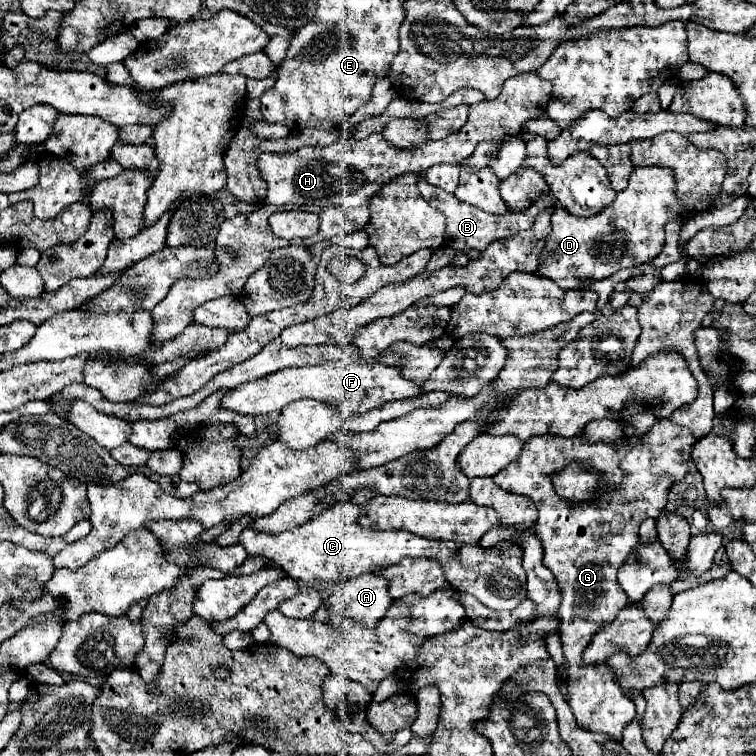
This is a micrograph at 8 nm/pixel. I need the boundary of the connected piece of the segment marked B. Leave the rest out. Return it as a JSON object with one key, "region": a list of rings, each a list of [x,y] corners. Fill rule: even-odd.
{"region":[[[419,177],[419,181],[417,181],[417,189],[421,191],[421,195],[423,195],[435,209],[439,209],[439,211],[443,213],[443,217],[447,217],[447,229],[445,218],[445,231],[443,231],[443,245],[445,245],[445,247],[453,247],[453,249],[457,249],[457,251],[459,251],[459,249],[461,249],[461,251],[463,251],[463,249],[479,249],[479,251],[483,251],[483,249],[485,249],[491,241],[495,241],[495,239],[513,237],[513,235],[517,235],[519,231],[529,229],[529,227],[535,223],[535,217],[537,217],[539,213],[543,213],[543,211],[551,209],[551,205],[555,203],[555,197],[553,197],[549,191],[545,191],[543,195],[535,197],[535,201],[533,201],[529,207],[525,207],[523,211],[517,211],[517,213],[515,213],[513,209],[507,209],[507,213],[495,215],[495,213],[485,213],[485,211],[481,211],[479,207],[467,205],[467,203],[459,201],[459,199],[457,199],[455,195],[451,195],[451,193],[443,193],[443,189],[439,189],[439,187],[427,183],[423,177]]]}

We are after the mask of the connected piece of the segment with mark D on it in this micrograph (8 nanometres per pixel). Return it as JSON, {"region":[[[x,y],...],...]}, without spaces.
{"region":[[[635,167],[629,177],[627,189],[619,191],[611,205],[599,211],[593,217],[577,217],[571,215],[563,207],[555,207],[551,213],[551,233],[545,241],[543,253],[539,257],[539,275],[545,275],[559,283],[561,287],[581,287],[581,281],[587,279],[605,279],[619,269],[635,267],[639,263],[651,261],[655,255],[661,253],[665,243],[665,225],[673,219],[685,219],[685,211],[681,207],[681,199],[675,193],[675,175],[673,169],[667,167]]]}

